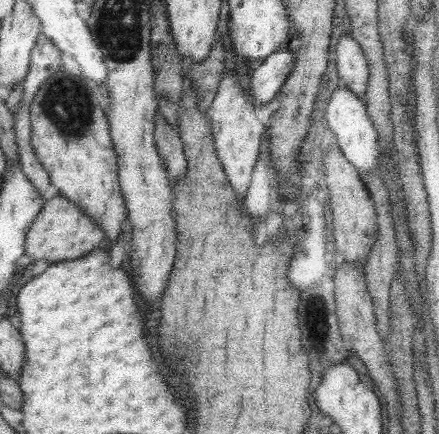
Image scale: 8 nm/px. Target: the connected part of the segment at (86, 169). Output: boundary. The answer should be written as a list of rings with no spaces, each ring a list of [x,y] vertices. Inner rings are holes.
[[[57,72],[51,75],[48,79],[45,79],[39,85],[38,91],[35,93],[34,99],[30,103],[28,109],[28,121],[30,121],[31,134],[30,143],[34,150],[34,155],[40,162],[40,165],[44,168],[44,171],[48,174],[49,185],[57,189],[57,193],[64,199],[73,203],[86,217],[89,217],[104,234],[103,247],[107,251],[109,247],[116,241],[118,235],[121,234],[121,227],[123,227],[123,221],[125,220],[126,208],[119,190],[117,182],[117,161],[115,158],[115,151],[112,147],[111,137],[109,136],[109,125],[107,124],[104,113],[100,110],[99,100],[101,99],[101,92],[96,85],[88,85],[84,80],[78,78],[78,76],[72,76],[71,74],[63,74]]]

